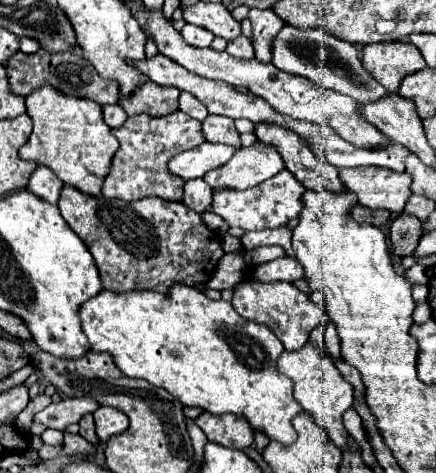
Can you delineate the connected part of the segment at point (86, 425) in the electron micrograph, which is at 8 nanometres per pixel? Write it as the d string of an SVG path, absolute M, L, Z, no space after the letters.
M88 414L80 422L80 436L86 438L90 444L100 444L100 438L96 436L96 430L94 430L94 418Z

